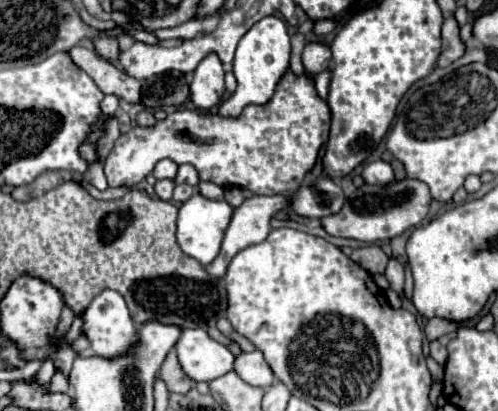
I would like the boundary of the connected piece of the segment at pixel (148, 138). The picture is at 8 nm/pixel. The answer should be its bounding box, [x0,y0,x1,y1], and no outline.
[105,71,329,195]

